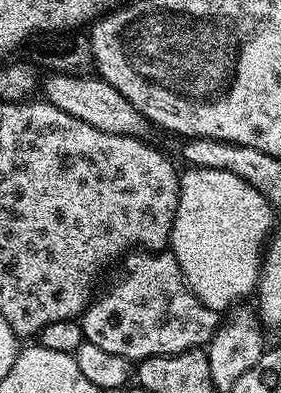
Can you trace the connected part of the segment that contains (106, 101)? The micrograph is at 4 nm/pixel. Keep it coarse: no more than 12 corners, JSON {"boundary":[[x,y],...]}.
{"boundary":[[52,72],[51,106],[114,136],[149,137],[148,117],[105,78]]}

